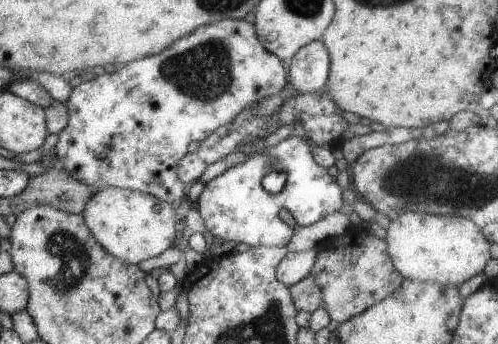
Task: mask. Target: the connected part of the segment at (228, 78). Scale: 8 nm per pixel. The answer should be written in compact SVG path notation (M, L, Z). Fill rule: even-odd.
M244 18L223 19L197 27L159 54L127 63L113 73L101 72L72 89L66 104L69 120L55 145L56 166L93 187L94 194L115 187L149 193L169 204L180 202L187 195L188 186L178 177L177 163L188 153L189 144L201 142L219 127L233 123L251 101L284 93L287 84L287 63L261 45L253 22Z

